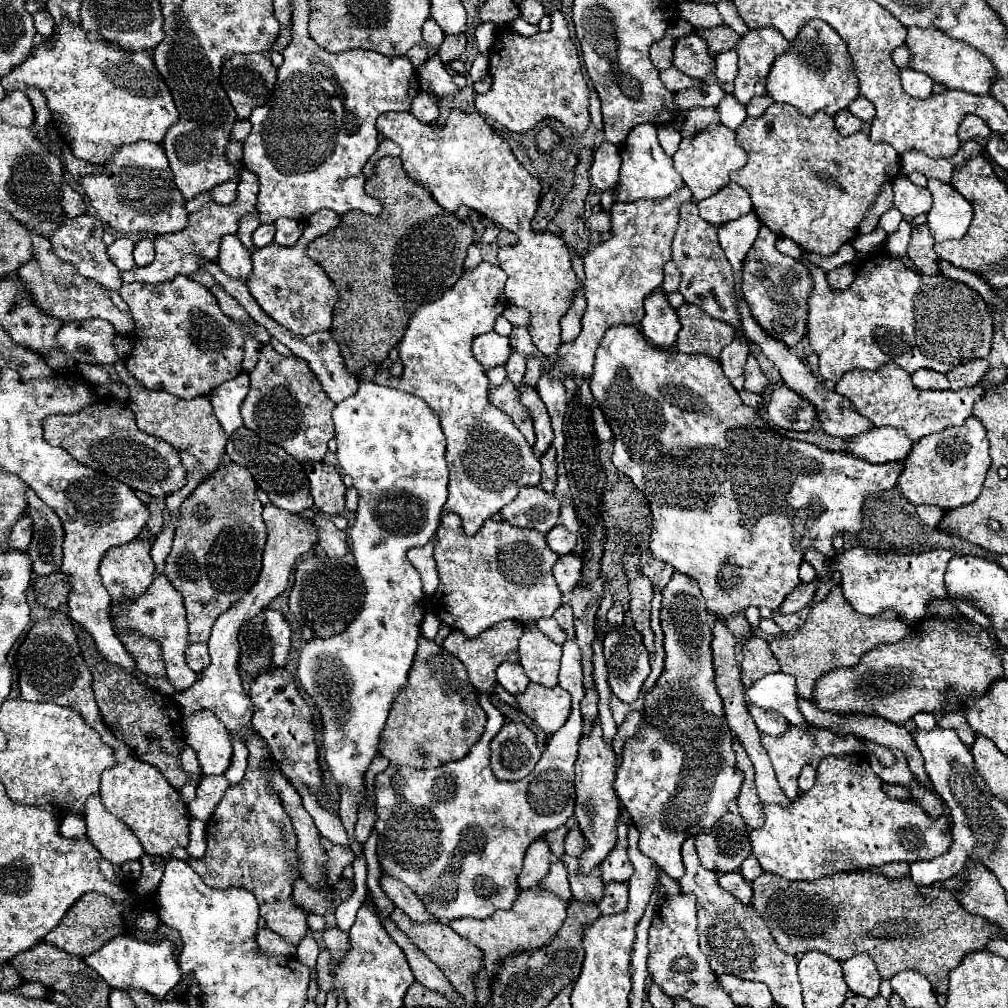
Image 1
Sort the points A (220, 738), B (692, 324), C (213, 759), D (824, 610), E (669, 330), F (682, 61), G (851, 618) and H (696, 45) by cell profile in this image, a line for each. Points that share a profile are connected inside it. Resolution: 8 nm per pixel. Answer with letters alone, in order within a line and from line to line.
A C
B
D G
E
F H

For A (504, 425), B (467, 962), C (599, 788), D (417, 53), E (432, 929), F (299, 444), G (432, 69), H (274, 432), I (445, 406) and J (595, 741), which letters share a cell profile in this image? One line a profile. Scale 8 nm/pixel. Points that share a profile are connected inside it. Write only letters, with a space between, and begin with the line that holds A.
A I
B E
C J
D
F H
G

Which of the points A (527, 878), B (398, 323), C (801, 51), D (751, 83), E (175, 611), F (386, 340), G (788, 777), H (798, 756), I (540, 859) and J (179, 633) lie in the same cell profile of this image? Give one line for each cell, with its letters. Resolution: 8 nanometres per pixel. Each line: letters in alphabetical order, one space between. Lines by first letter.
A I
B F
C
D
E J
G H

